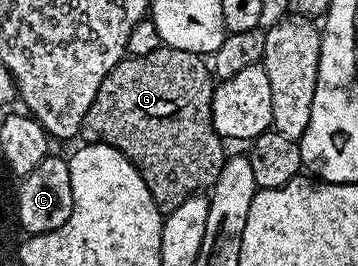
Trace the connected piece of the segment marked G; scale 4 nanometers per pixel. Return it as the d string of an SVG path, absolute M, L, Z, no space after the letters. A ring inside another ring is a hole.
M162 45L153 53L125 57L101 81L101 89L97 89L97 97L89 105L89 113L85 113L79 130L83 137L92 131L96 140L120 151L139 170L153 201L164 213L177 209L190 195L210 188L225 165L224 140L211 124L211 99L215 95L213 71L203 63L206 62L202 55Z

